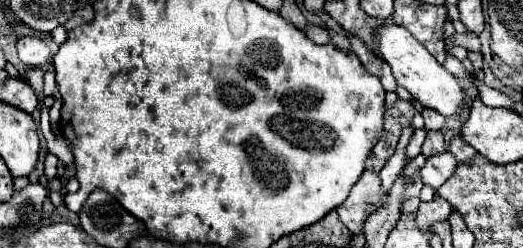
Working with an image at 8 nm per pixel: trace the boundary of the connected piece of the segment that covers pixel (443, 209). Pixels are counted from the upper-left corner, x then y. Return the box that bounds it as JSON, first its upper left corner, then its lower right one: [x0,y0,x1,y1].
[416,197,450,229]

